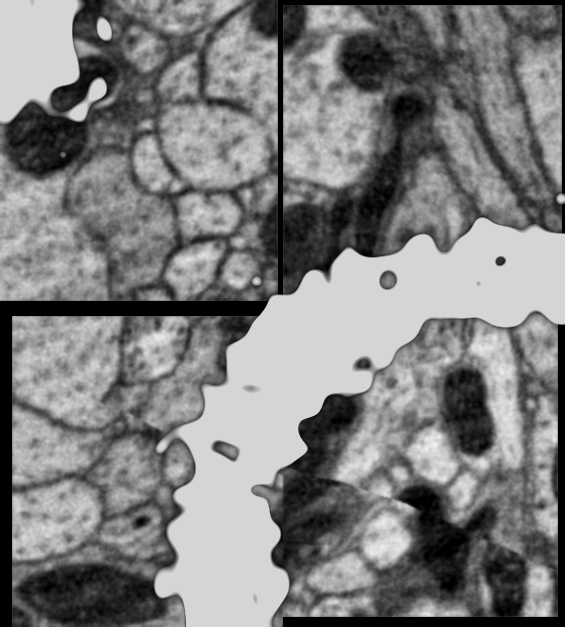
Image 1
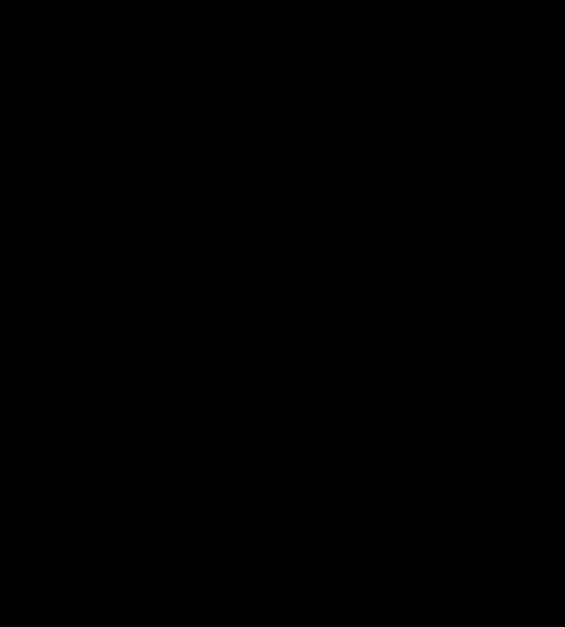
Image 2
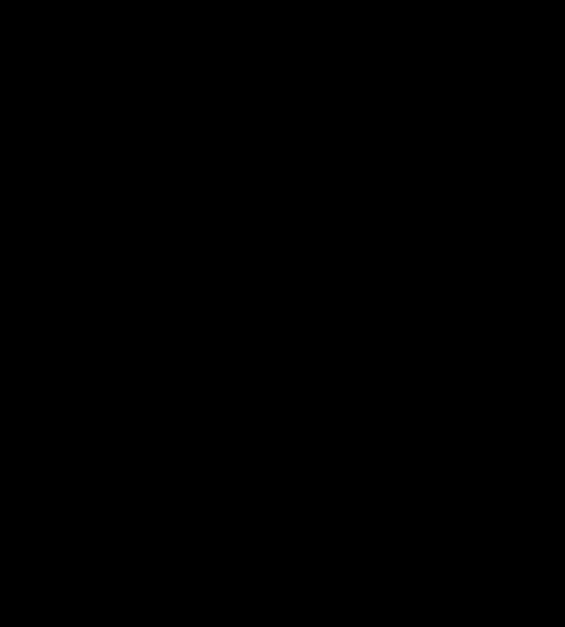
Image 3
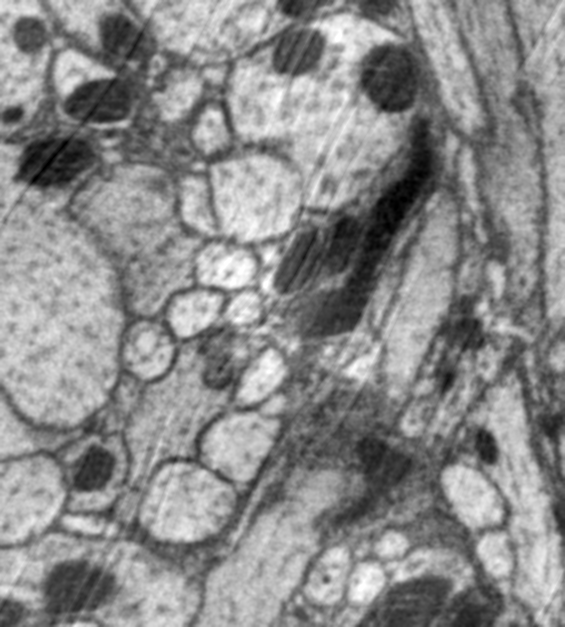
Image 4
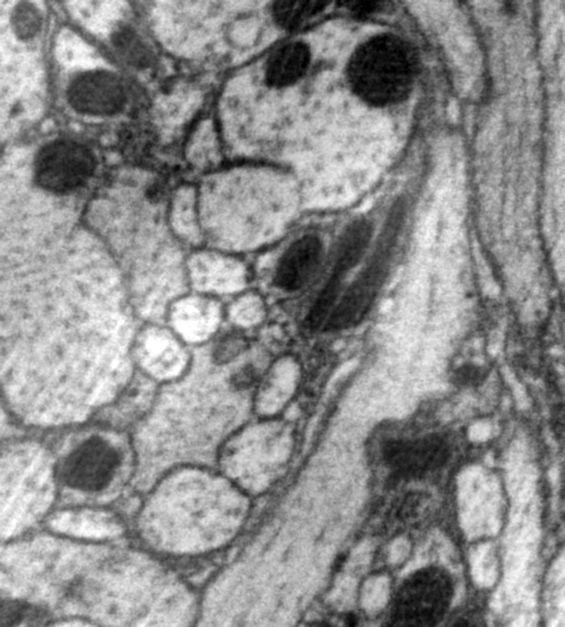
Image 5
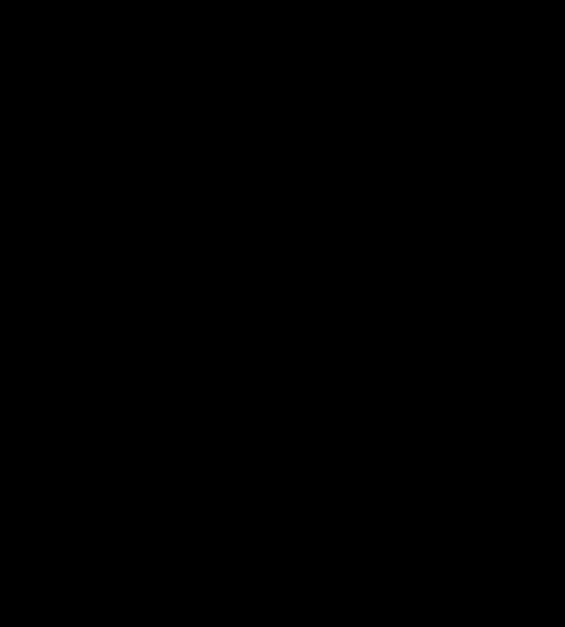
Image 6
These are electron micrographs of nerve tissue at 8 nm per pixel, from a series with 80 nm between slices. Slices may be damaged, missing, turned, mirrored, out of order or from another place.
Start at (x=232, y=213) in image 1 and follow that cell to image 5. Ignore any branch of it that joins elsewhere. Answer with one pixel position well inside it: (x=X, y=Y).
(x=223, y=277)

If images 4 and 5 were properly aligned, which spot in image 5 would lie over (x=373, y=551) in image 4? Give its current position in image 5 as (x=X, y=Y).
(x=384, y=551)

